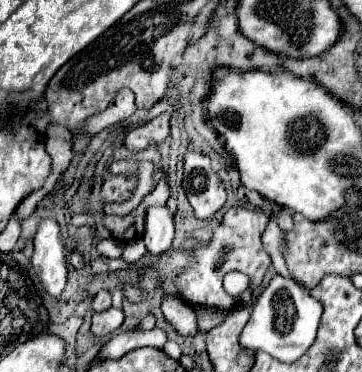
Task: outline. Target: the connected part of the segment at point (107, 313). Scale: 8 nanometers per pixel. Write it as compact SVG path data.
M104 310L104 312L96 312L96 314L92 316L90 332L92 332L94 336L104 338L104 336L112 334L112 332L122 324L122 320L124 320L122 310Z

